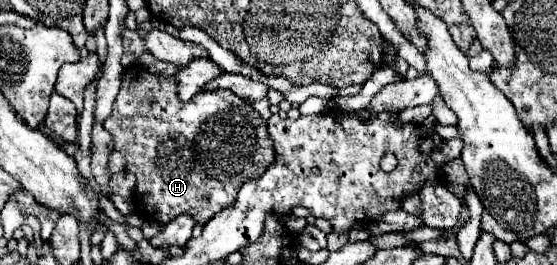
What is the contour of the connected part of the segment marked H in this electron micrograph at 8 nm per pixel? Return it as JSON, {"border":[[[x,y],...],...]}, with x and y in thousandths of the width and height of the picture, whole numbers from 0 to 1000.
{"border":[[[239,238],[235,253],[224,260],[224,275],[221,275],[221,313],[217,313],[217,343],[214,343],[214,358],[210,358],[210,374],[206,374],[206,389],[203,389],[203,419],[199,419],[199,434],[189,449],[185,479],[189,479],[189,494],[199,502],[203,540],[206,540],[206,570],[214,570],[214,577],[224,592],[224,608],[228,608],[228,645],[239,653],[242,675],[246,675],[246,683],[242,683],[242,736],[239,736],[242,766],[264,804],[264,819],[271,819],[275,834],[293,842],[293,849],[303,842],[303,834],[311,834],[311,826],[314,826],[318,811],[325,811],[325,804],[339,804],[339,811],[350,826],[354,849],[368,849],[386,804],[400,796],[404,781],[415,781],[415,774],[422,766],[425,721],[429,721],[447,675],[469,668],[469,653],[476,653],[476,645],[494,615],[494,562],[490,562],[490,532],[487,532],[487,517],[483,517],[483,502],[479,502],[479,464],[476,464],[476,457],[469,449],[469,434],[465,434],[447,389],[440,389],[433,366],[425,366],[422,351],[411,351],[411,343],[397,343],[397,336],[393,336],[393,343],[379,343],[379,351],[357,343],[357,351],[350,351],[336,389],[325,389],[325,381],[318,381],[314,298],[311,298],[311,291],[268,275],[268,268],[264,268],[257,245],[250,245],[250,238]]]}

